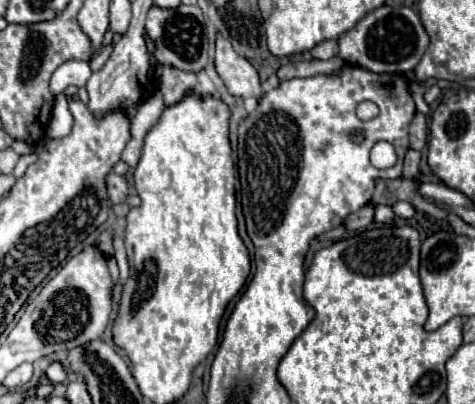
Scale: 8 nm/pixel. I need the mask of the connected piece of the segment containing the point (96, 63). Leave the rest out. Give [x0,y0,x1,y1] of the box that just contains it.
[90,44,112,72]

